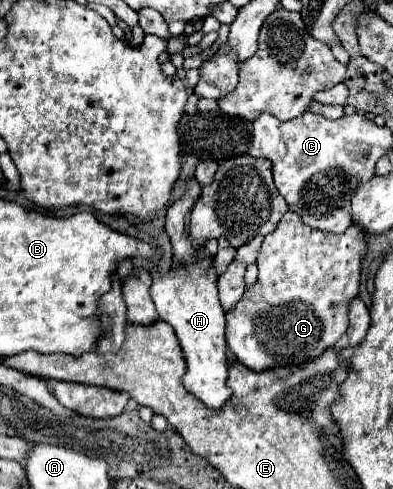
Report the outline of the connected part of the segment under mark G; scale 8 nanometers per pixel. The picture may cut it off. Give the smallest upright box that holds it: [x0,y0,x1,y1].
[226,211,366,371]

